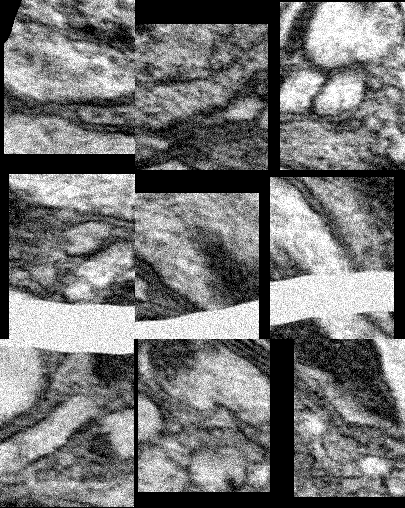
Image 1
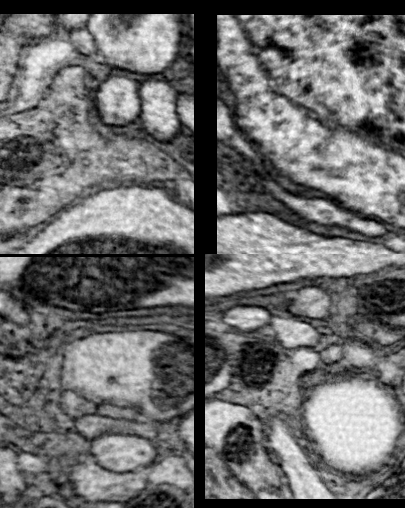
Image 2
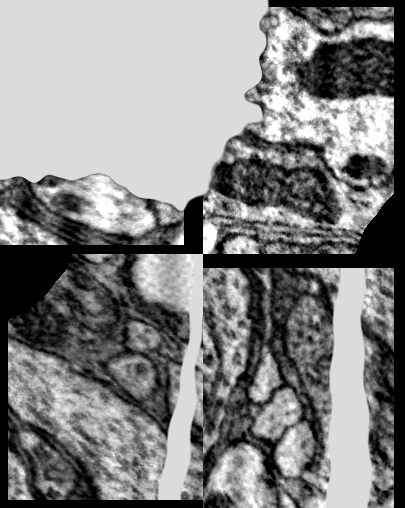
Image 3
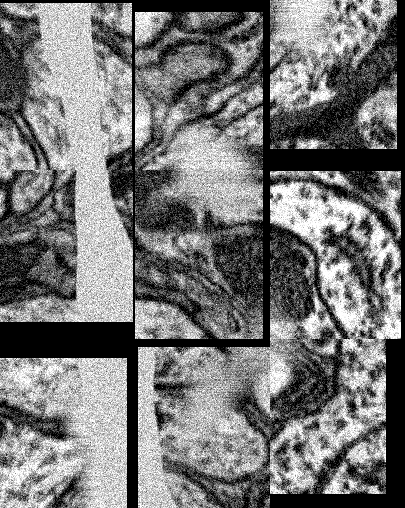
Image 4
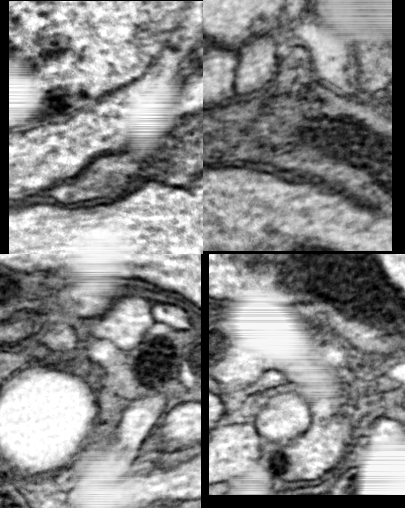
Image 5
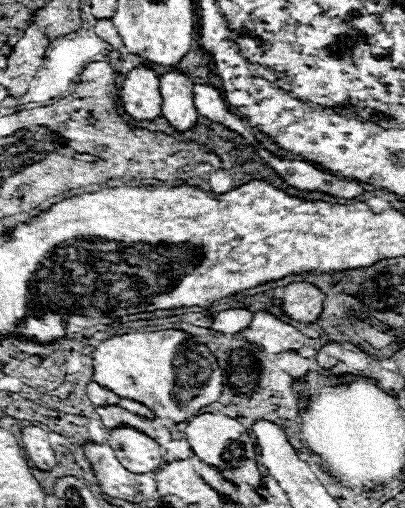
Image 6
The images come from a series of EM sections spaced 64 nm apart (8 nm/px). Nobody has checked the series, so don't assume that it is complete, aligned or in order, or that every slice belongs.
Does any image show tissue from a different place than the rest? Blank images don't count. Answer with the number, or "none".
4

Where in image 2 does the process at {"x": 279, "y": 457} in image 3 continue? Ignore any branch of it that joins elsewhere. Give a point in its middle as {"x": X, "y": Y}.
{"x": 117, "y": 103}

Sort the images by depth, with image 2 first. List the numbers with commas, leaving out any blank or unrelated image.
2, 6, 1, 5, 3

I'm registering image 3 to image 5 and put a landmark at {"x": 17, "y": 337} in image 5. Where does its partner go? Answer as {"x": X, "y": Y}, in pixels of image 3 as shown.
{"x": 108, "y": 307}

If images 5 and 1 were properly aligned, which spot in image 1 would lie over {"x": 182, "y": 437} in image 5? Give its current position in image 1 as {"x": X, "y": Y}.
{"x": 118, "y": 444}

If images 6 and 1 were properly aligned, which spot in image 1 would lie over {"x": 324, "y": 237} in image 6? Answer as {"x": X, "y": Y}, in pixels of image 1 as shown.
{"x": 99, "y": 181}

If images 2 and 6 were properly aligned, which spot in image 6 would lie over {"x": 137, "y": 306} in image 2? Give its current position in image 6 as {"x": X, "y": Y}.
{"x": 156, "y": 308}

